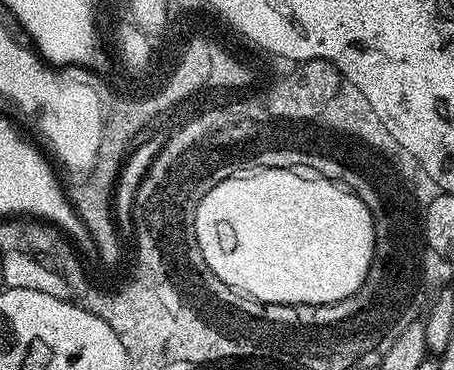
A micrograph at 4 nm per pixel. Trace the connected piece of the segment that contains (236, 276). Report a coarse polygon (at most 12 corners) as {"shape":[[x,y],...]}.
{"shape":[[290,168],[200,200],[209,270],[262,304],[333,304],[374,258],[361,198]]}

